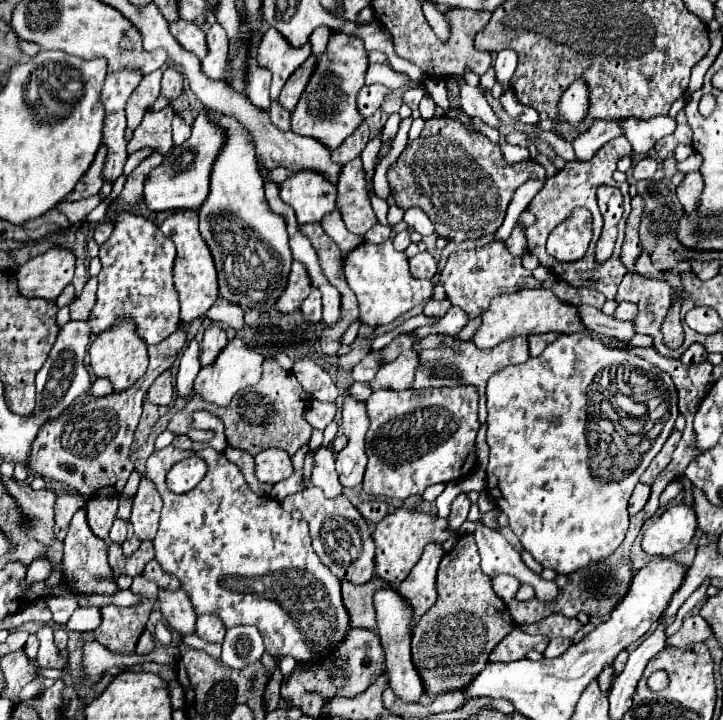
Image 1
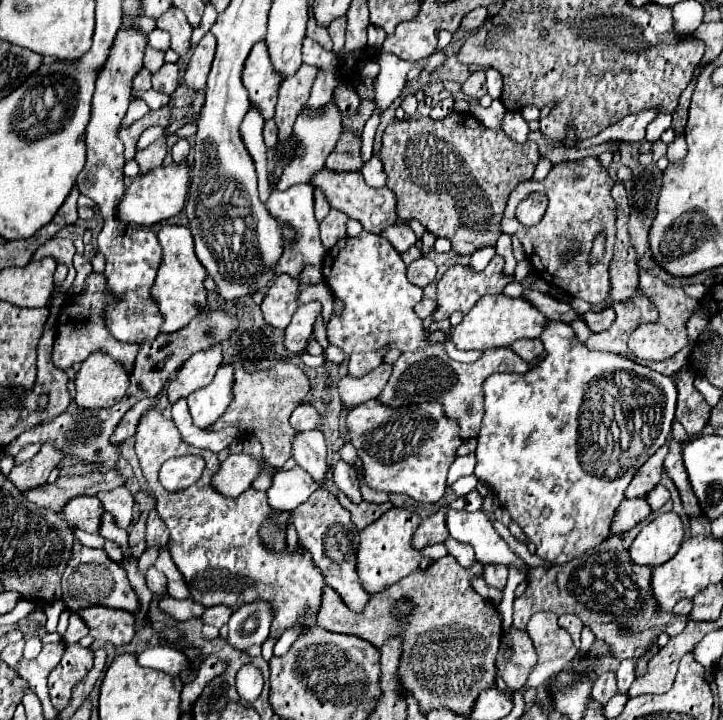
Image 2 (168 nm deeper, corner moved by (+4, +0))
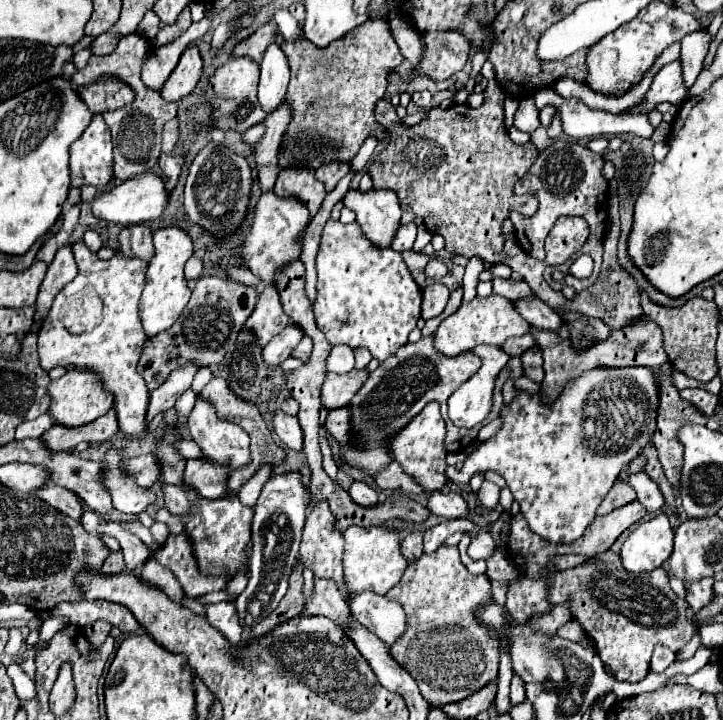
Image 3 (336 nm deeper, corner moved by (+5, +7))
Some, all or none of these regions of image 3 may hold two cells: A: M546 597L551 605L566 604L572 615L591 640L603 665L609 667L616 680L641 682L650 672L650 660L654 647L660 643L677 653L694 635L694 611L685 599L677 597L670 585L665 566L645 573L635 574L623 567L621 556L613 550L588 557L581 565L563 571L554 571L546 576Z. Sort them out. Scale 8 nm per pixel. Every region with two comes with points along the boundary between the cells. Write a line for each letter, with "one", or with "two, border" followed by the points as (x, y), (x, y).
A: one

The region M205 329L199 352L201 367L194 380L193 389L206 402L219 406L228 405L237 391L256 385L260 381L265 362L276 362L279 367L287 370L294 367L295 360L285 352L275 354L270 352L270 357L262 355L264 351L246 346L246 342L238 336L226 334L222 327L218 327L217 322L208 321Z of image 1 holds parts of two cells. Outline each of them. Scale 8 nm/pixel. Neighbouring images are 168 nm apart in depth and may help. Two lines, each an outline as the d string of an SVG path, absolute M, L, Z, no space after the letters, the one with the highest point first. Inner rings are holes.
M208 321L205 329L199 352L201 366L213 364L216 356L221 353L222 348L225 348L230 338L222 327L218 327L217 322Z
M232 335L228 340L225 348L222 348L221 353L218 353L213 364L201 366L198 371L196 380L194 380L194 388L196 394L203 397L203 400L211 404L225 406L228 405L237 391L245 387L256 385L262 376L263 365L265 362L276 362L279 367L287 370L292 370L295 360L285 352L272 352L268 355L262 355L264 351L255 350L246 346L246 342L238 336Z

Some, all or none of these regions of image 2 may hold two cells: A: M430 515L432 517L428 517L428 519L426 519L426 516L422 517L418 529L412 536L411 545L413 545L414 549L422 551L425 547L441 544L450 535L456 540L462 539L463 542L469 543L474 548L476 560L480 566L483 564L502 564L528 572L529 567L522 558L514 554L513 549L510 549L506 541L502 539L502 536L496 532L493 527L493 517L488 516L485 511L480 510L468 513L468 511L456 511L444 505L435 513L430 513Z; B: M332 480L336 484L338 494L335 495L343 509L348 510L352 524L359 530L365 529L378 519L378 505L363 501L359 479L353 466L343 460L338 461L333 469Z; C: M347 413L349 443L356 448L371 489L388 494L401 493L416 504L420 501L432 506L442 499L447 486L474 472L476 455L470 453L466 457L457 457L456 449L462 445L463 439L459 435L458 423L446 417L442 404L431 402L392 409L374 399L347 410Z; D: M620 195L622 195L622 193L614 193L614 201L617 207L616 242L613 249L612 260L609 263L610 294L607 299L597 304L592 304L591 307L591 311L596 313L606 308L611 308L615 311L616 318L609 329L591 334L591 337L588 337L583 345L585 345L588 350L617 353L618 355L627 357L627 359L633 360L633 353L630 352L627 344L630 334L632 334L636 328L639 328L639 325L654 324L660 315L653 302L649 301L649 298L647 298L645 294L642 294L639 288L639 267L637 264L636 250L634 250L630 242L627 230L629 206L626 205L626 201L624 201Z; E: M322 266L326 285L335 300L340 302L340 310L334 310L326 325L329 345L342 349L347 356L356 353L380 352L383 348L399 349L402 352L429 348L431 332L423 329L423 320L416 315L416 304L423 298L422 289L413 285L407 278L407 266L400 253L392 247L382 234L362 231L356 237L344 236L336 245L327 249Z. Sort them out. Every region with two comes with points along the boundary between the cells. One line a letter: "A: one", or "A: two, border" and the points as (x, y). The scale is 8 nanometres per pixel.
A: two, border (449, 508), (444, 515), (444, 521), (446, 530), (450, 534)
B: two, border (339, 490), (354, 502), (362, 502)
C: two, border (457, 457), (449, 466), (446, 475), (447, 485)
D: two, border (638, 287), (632, 297), (625, 301), (618, 301), (611, 308)
E: one

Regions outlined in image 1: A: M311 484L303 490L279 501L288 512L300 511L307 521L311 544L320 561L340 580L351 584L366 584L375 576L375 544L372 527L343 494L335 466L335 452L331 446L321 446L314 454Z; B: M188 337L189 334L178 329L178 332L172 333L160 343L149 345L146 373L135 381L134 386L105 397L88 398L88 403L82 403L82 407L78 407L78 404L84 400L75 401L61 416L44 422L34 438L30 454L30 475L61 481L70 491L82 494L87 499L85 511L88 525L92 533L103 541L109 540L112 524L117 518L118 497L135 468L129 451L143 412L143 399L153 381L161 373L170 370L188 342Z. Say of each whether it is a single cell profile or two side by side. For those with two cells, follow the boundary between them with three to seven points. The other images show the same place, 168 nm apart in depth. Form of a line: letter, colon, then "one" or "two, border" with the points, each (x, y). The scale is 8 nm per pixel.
A: two, border (311, 484), (313, 483), (317, 486), (329, 498), (342, 495)
B: two, border (117, 497), (96, 496), (90, 497), (87, 500)

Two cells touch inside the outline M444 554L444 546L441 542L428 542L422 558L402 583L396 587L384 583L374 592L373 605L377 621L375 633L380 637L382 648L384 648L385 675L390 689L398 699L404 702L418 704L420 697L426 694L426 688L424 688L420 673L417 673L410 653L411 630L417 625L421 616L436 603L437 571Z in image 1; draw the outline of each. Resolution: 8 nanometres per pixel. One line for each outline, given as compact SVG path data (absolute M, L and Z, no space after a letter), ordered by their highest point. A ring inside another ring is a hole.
M428 542L425 552L410 574L396 586L414 609L413 626L421 616L434 606L437 600L437 571L444 558L444 546L441 542Z
M384 583L376 589L373 596L373 605L375 607L375 618L377 621L377 630L381 640L382 648L385 653L385 675L387 682L389 682L390 689L396 694L398 699L404 702L411 702L418 704L420 697L426 694L420 673L414 666L411 657L411 642L414 609L410 602L398 593L397 588L389 583Z

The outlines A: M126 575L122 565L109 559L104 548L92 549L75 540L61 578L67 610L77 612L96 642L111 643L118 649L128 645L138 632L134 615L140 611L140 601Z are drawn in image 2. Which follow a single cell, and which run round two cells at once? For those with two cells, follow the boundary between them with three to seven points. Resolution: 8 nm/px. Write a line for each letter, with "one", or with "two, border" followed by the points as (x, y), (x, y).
A: two, border (76, 611), (86, 606), (103, 605), (123, 608), (133, 615)

